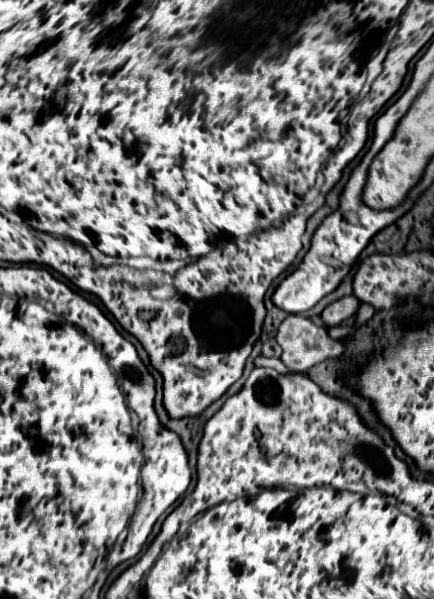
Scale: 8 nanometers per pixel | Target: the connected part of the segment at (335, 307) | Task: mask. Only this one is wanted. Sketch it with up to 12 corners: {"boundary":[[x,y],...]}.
{"boundary":[[342,297],[326,307],[330,327],[358,311],[356,297]]}

